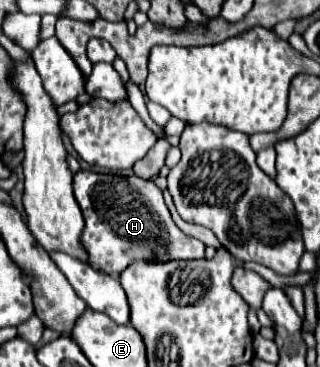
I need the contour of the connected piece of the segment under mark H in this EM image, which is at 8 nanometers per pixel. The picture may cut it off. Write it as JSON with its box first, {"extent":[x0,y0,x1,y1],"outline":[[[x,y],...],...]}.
{"extent":[74,171,204,275],"outline":[[[78,171],[74,195],[86,223],[82,247],[88,253],[88,263],[100,273],[120,275],[134,261],[186,261],[204,257],[204,243],[184,235],[176,227],[162,199],[162,191],[148,179]]]}

